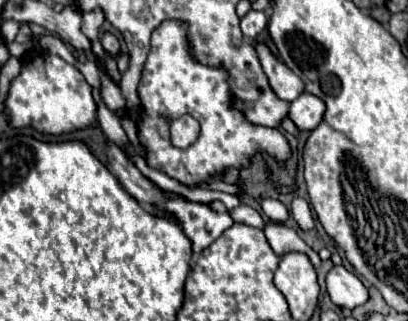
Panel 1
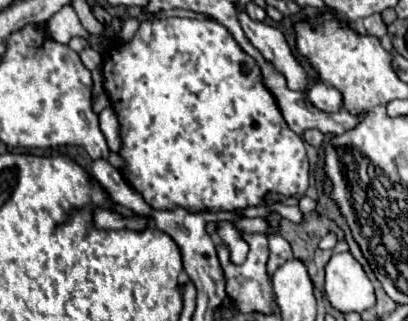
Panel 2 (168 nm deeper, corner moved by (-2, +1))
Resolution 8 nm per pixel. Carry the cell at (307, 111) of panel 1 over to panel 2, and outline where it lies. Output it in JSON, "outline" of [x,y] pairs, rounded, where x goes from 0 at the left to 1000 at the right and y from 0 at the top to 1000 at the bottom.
{"outline":[[[792,255],[767,262],[767,274],[752,287],[752,312],[787,349],[831,349],[836,343],[831,287],[821,287],[821,274],[801,274]]]}

